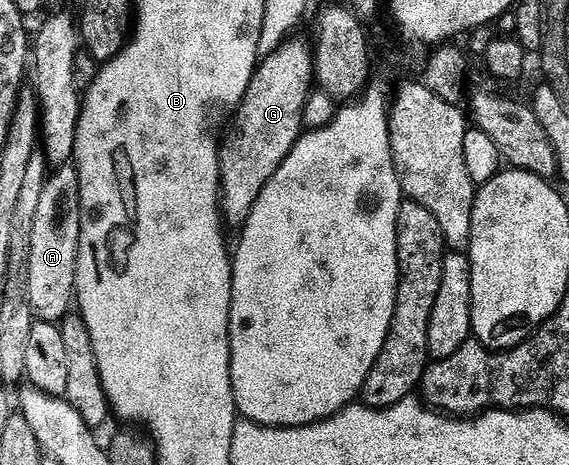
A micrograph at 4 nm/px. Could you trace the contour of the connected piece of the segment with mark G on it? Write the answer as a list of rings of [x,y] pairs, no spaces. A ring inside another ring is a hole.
[[[295,40],[285,41],[279,49],[266,54],[260,60],[239,108],[236,109],[234,118],[226,130],[227,138],[225,136],[222,138],[219,151],[221,208],[224,222],[228,226],[241,227],[247,222],[253,203],[257,203],[257,195],[265,191],[265,183],[269,183],[269,179],[277,175],[277,167],[285,163],[289,151],[293,151],[293,147],[305,132],[303,124],[305,103],[311,98],[313,86],[316,84],[315,54],[308,42],[306,45],[303,41]]]

